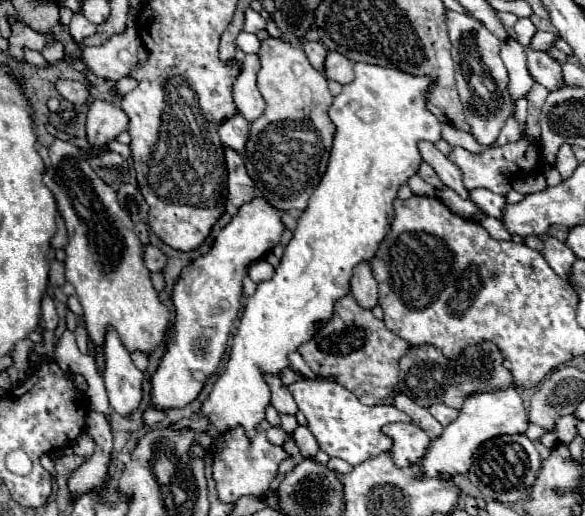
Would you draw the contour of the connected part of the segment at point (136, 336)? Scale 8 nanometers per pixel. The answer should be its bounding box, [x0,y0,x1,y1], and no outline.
[43,137,169,367]

